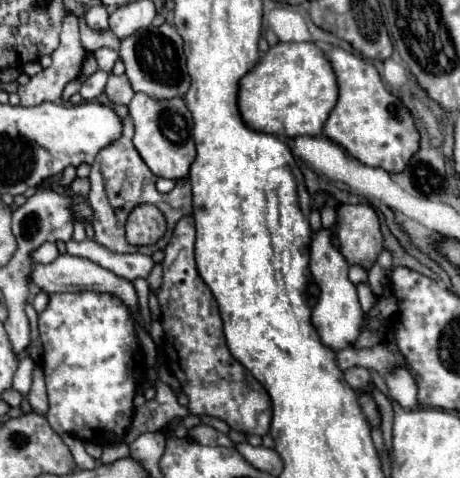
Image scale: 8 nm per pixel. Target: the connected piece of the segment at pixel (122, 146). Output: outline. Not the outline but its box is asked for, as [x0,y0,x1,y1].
[89,116,193,256]

